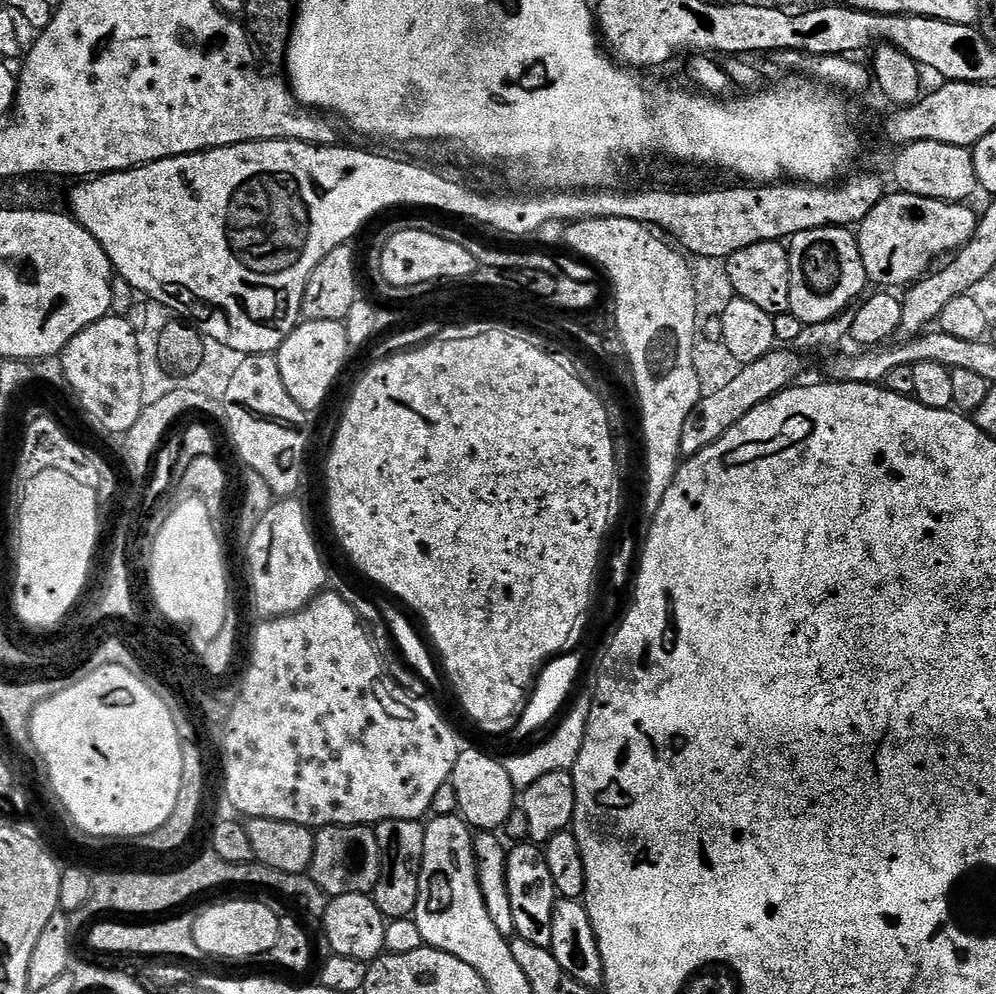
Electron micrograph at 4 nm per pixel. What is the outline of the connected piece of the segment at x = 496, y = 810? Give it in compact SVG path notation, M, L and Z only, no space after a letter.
M465 747L451 772L450 783L458 796L458 812L469 827L479 831L497 831L516 807L516 789L510 781L503 761L496 760L480 750Z

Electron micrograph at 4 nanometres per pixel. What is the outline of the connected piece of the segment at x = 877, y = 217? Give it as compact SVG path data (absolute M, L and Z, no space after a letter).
M899 190L893 193L893 196L891 193L882 197L878 206L866 214L856 232L862 266L866 266L868 279L884 290L900 290L915 284L933 267L932 260L947 257L968 243L978 219L977 209L968 208L967 203L916 197Z

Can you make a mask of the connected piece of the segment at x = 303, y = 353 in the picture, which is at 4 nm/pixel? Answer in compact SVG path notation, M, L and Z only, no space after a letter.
M304 320L297 324L296 329L286 338L286 342L282 342L274 355L278 370L282 370L282 382L290 398L294 398L294 402L298 402L298 406L302 406L305 412L315 413L315 408L320 408L327 402L328 395L350 355L346 326L338 320Z

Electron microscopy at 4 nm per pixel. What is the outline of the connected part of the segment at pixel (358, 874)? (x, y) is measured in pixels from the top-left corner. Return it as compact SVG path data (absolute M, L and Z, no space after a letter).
M355 824L354 826L326 826L315 829L314 858L310 875L325 897L331 898L342 894L375 893L380 873L380 855L378 838L371 827Z

